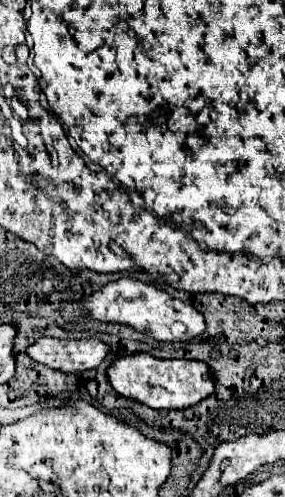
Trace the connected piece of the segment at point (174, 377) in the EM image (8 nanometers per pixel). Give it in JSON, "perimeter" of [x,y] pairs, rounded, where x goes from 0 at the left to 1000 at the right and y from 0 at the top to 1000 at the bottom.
{"perimeter":[[[481,708],[411,720],[375,740],[375,761],[396,785],[439,801],[481,805],[544,825],[628,825],[691,813],[754,781],[754,765],[719,728],[698,724],[558,724],[530,712]]]}

